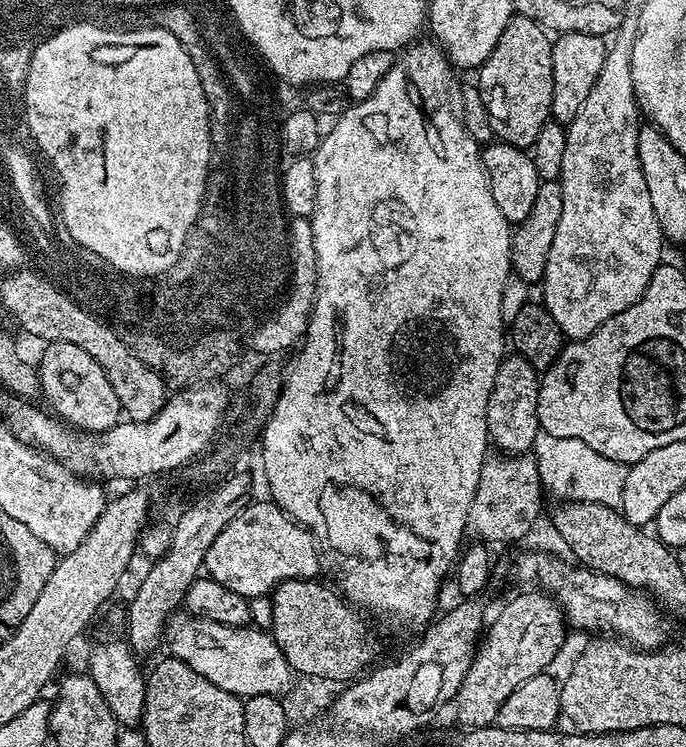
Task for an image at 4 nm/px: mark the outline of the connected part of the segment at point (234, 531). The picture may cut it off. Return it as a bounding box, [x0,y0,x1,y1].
[203,500,321,598]

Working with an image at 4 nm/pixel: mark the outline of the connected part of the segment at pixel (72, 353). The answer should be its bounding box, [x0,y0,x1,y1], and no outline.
[38,342,122,434]

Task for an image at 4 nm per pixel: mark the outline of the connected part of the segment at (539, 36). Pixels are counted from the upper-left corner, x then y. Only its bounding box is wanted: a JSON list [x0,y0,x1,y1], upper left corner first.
[478,14,554,149]

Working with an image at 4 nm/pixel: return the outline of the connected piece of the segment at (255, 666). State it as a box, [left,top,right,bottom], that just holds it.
[165,615,294,698]

